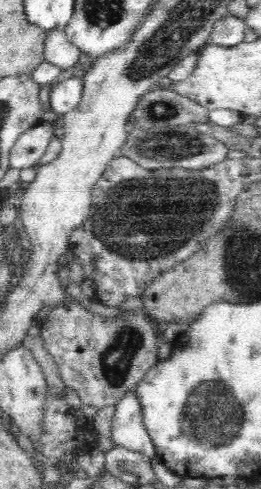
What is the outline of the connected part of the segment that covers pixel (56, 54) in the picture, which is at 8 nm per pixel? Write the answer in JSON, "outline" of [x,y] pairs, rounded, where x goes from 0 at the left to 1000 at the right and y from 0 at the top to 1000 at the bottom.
{"outline":[[[238,59],[184,61],[169,84],[172,125],[230,137],[238,143],[272,141],[303,127],[314,108],[257,80]]]}

